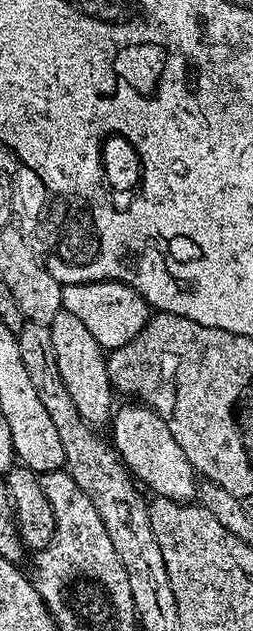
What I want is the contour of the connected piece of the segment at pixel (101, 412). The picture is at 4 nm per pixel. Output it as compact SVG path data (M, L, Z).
M60 310L55 320L49 322L48 328L54 345L55 359L58 360L59 375L81 420L93 428L100 428L104 422L106 425L110 421L111 411L114 409L113 398L115 399L115 391L109 385L109 373L105 367L106 351L96 342L95 337L91 336L82 321L67 310Z

